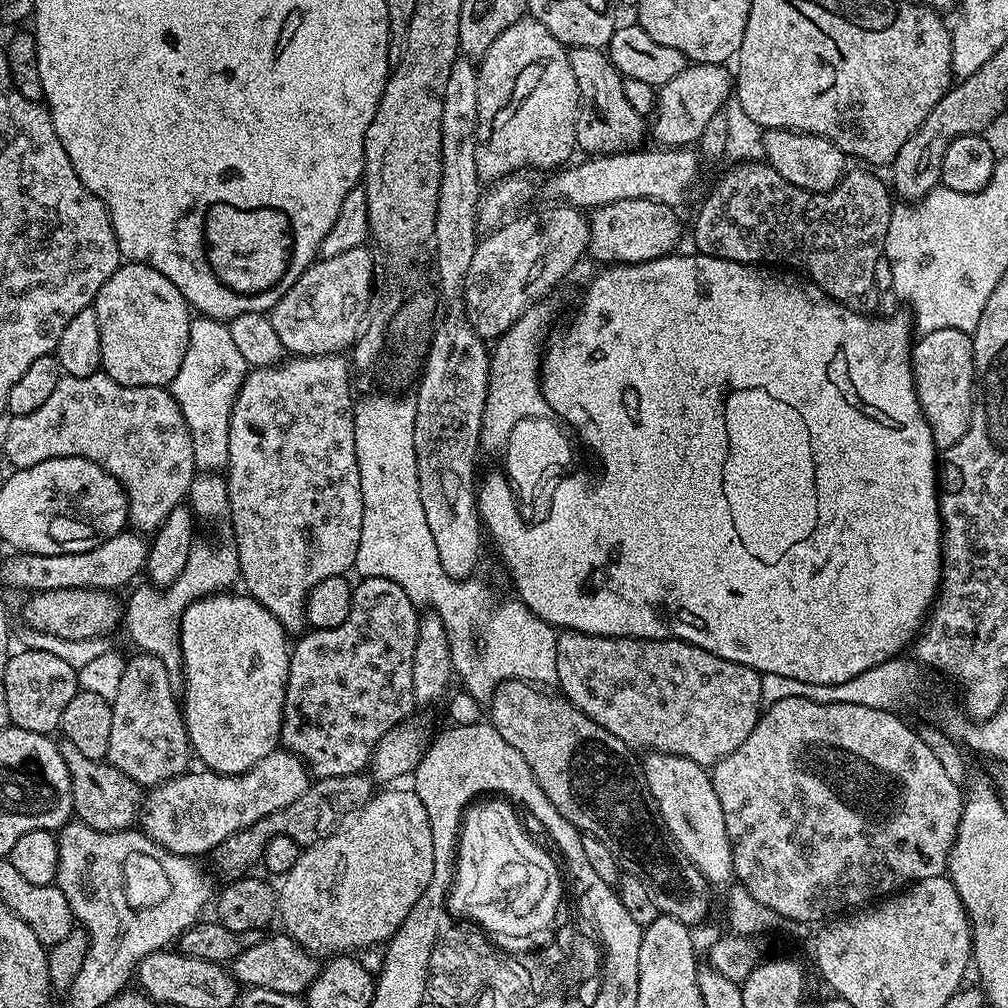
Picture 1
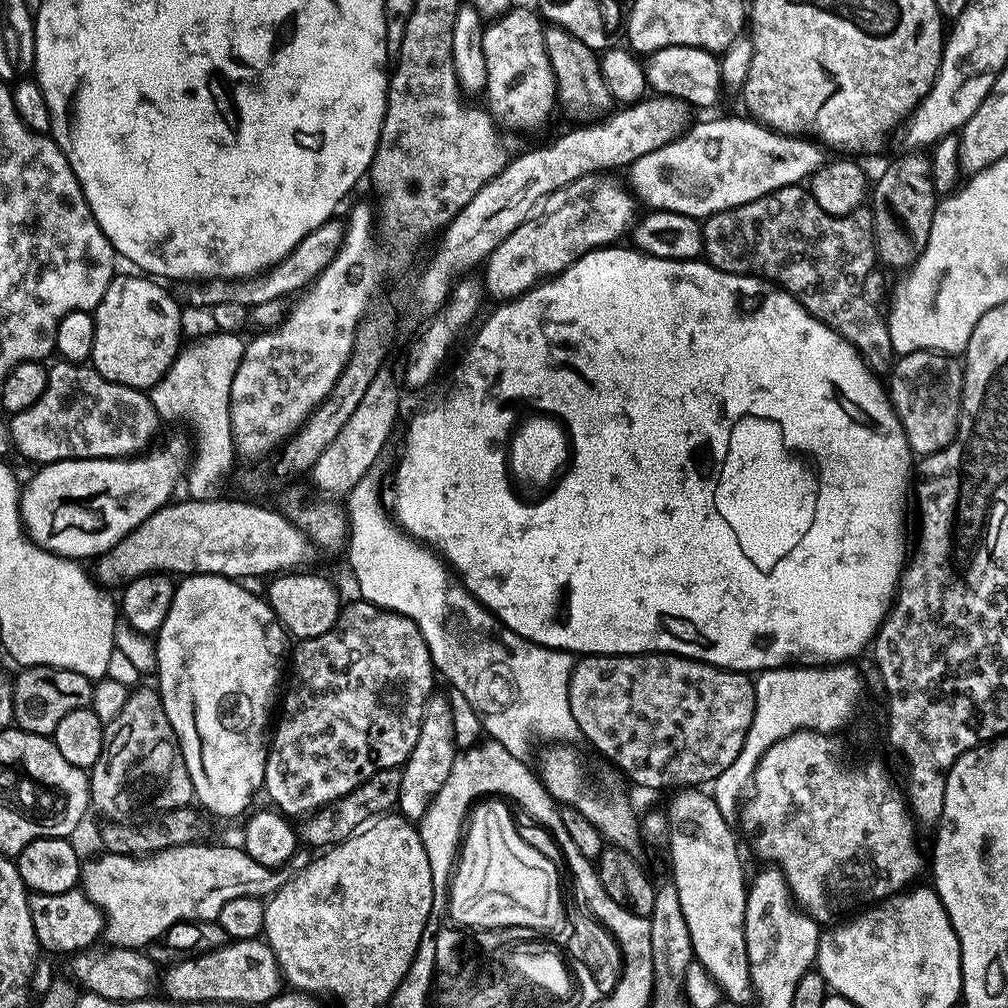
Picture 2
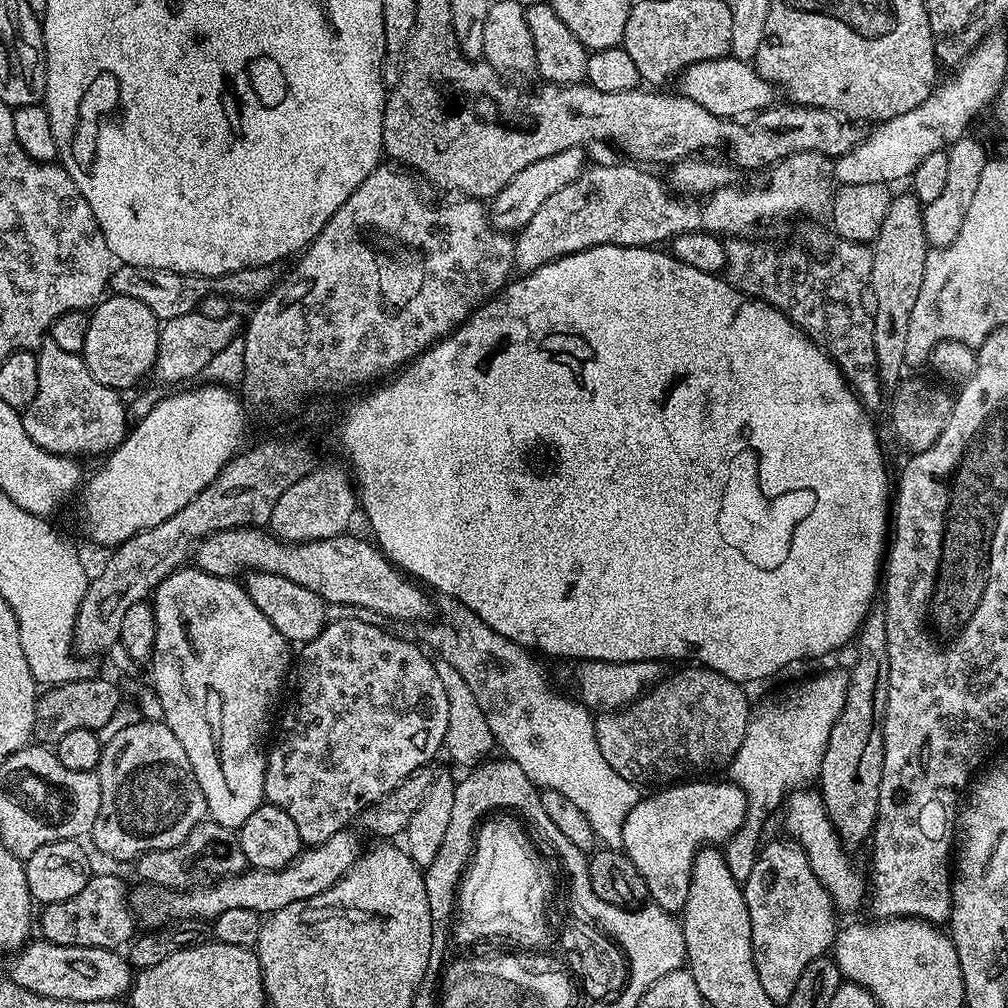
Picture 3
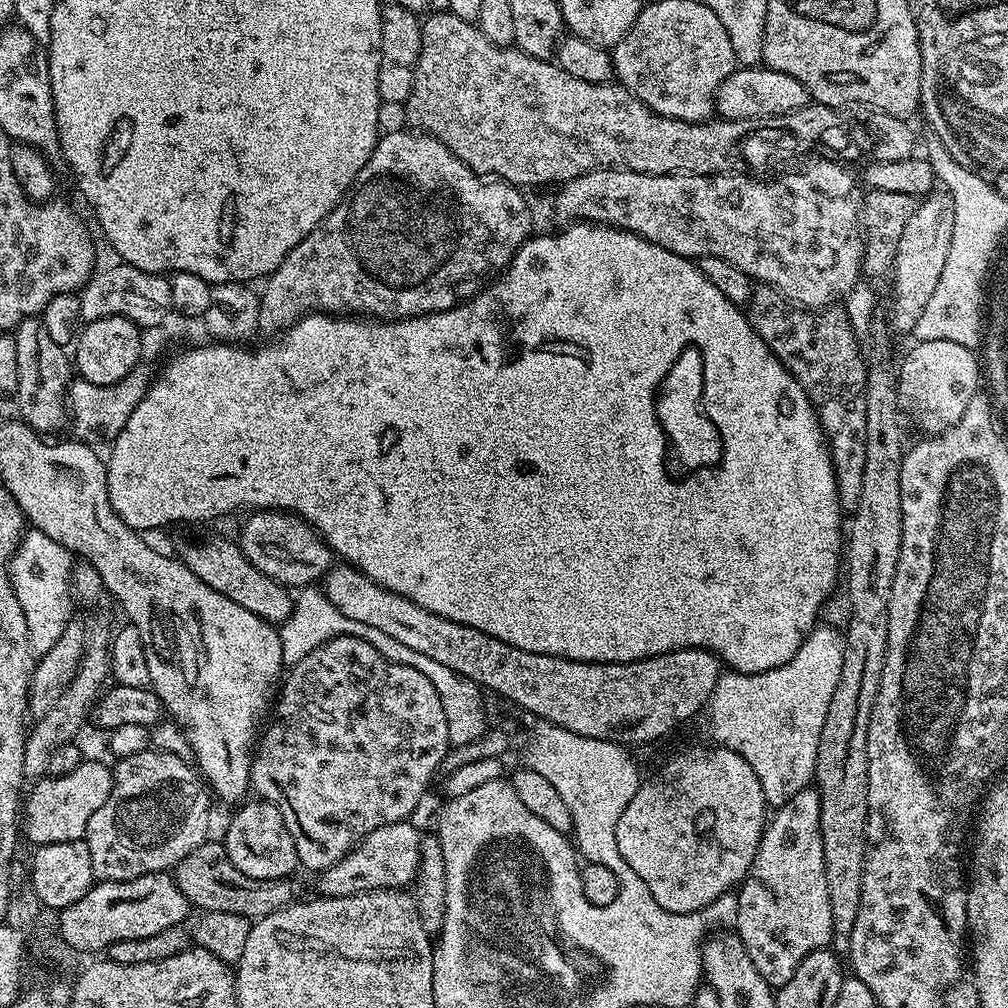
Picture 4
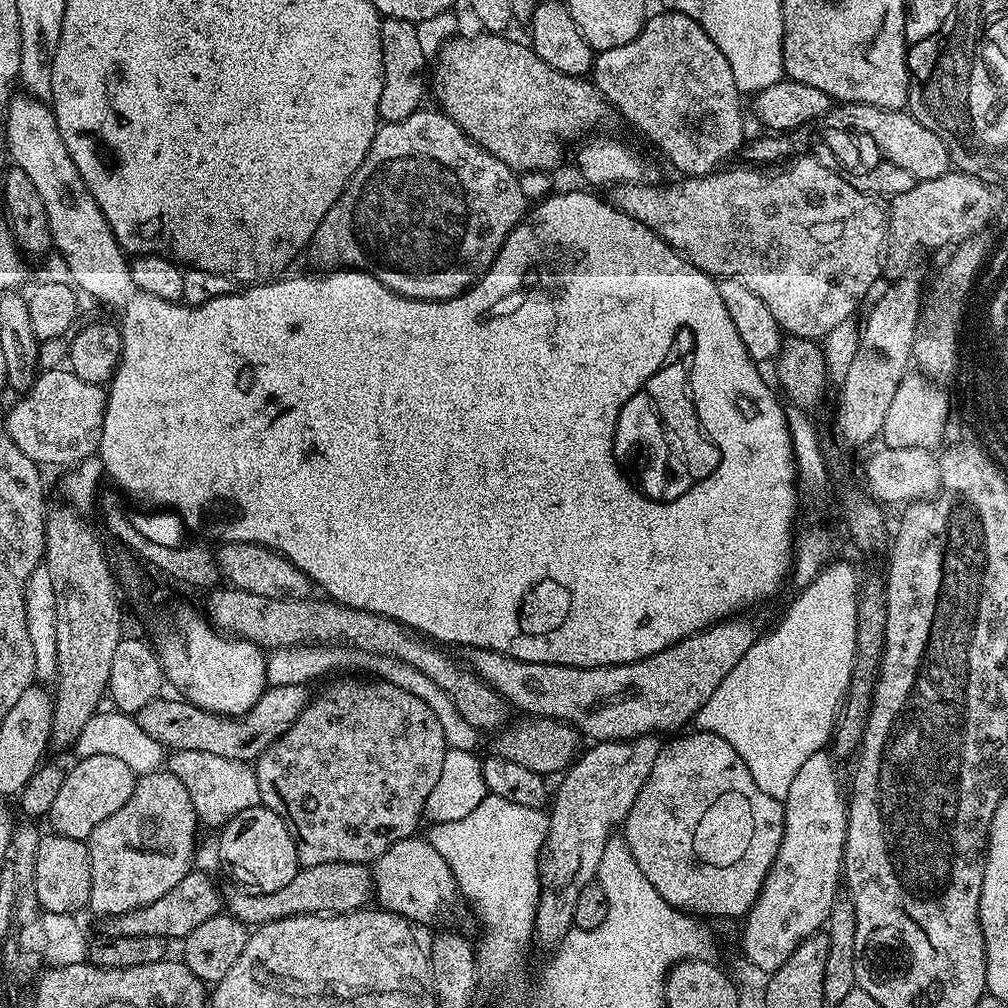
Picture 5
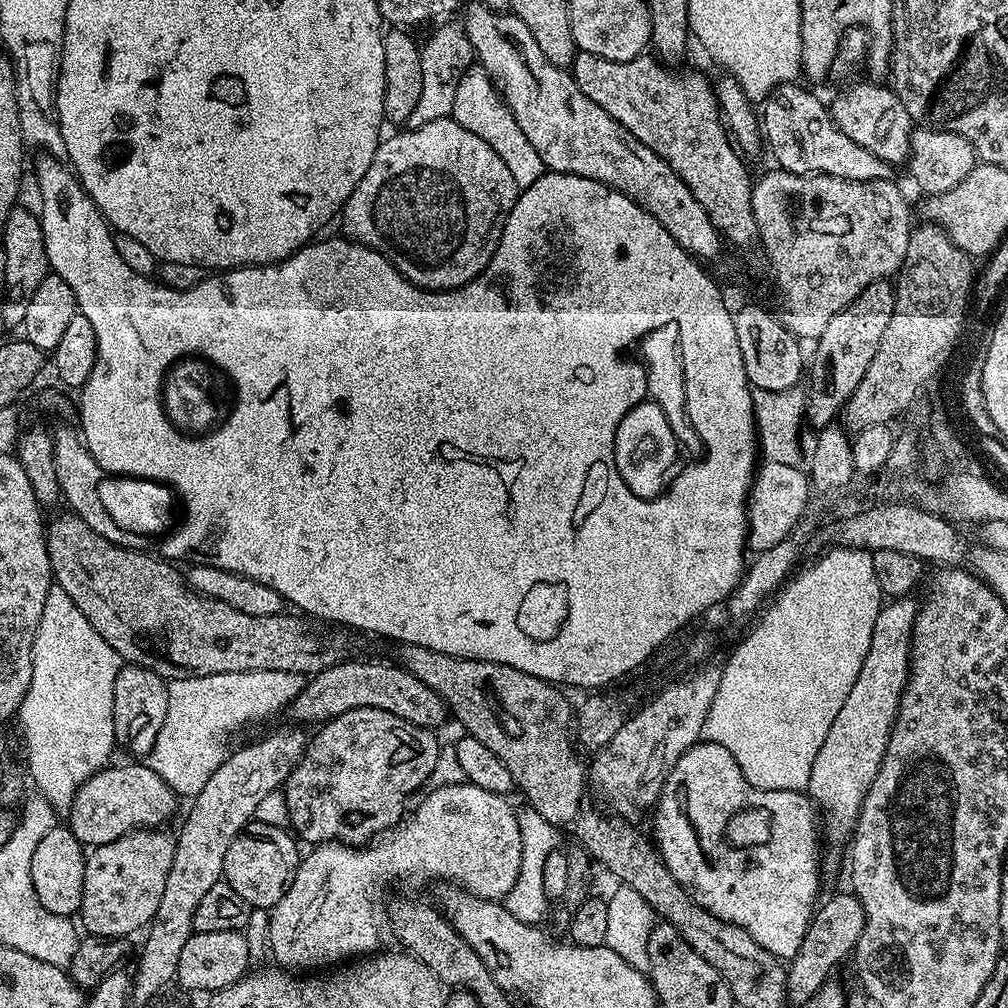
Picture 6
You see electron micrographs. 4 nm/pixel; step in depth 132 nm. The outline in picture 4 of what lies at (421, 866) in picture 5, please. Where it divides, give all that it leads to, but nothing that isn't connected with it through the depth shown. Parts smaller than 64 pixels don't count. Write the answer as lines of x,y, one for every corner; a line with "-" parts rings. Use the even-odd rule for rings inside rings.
408,820
378,826
378,830
366,834
343,858
315,877
316,888
320,891
317,893
321,897
353,896
378,888
407,889
416,878
421,839
422,832

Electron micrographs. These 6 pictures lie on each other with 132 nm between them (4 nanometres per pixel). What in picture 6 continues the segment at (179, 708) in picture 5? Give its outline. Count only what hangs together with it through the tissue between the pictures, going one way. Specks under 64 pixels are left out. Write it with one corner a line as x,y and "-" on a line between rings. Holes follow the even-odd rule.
352,659
332,664
326,670
315,673
305,683
296,700
290,705
290,713
292,712
296,719
293,721
297,725
315,725
338,714
346,714
346,710
359,708
386,710
390,714
398,714
398,718
406,718
406,722
414,722
414,726
433,730
439,729
438,726
444,719
449,719
450,713
444,699
434,694
434,690
430,690
426,682
414,678
414,674
410,674
399,663
379,664
376,660

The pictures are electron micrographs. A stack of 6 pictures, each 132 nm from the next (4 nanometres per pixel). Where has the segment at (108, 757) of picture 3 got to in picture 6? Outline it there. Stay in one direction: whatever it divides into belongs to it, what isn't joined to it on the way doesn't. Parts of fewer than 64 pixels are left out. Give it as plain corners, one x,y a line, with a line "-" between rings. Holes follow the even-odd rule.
137,830
135,832
128,832
120,838
114,838
112,842
95,845
87,853
84,861
84,881
82,882
82,902
80,903
80,910
78,913
79,923
84,923
83,931
90,936
115,936
117,938
131,937
131,932
147,929
151,924
154,914
158,910
158,902
162,902
162,890
166,890
166,878
170,874
170,866
174,862
174,850
176,849
176,841
171,835
167,836
164,830

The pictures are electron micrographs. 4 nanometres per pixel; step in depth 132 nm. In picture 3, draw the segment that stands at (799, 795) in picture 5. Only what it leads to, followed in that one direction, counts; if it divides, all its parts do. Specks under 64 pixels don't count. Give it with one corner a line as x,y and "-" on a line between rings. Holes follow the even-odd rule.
791,839
772,840
763,845
754,862
754,870
750,870
750,878
742,885
746,910
750,910
750,934
752,935
752,957
758,970
758,982
762,982
762,990
770,994
777,1006
783,1006
794,994
794,986
798,986
798,978
802,978
802,970
810,966
819,956
825,955
833,947
838,923
837,909
828,897
828,891
818,882
810,862
800,845

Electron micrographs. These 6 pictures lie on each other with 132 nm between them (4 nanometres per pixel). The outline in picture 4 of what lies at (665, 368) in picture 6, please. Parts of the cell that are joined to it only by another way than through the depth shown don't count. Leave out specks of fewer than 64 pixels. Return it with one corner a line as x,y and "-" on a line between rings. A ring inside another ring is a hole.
695,345
684,348
661,384
656,398
656,417
669,445
688,470
715,467
724,455
721,432
704,407
704,356

